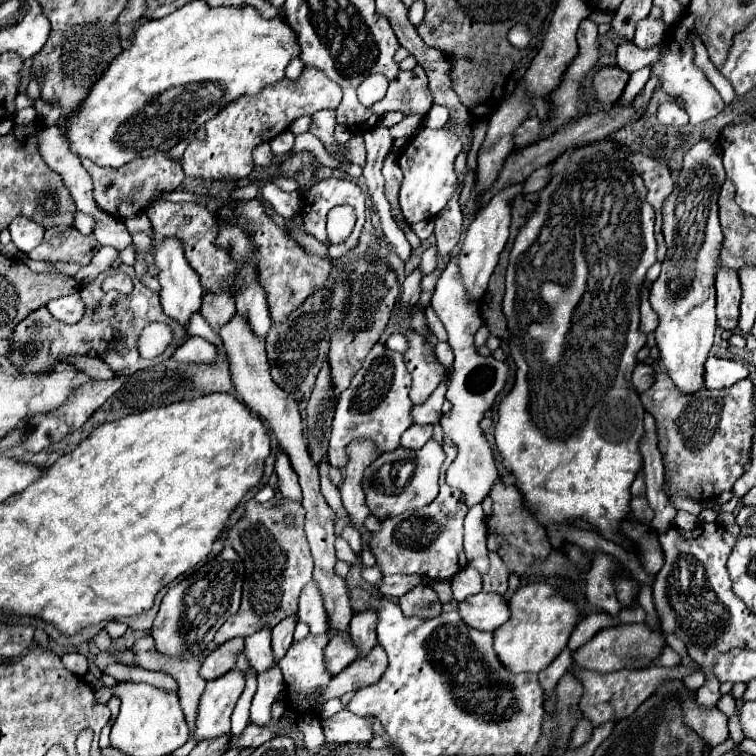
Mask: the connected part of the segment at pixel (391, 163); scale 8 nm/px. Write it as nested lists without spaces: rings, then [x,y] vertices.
[[[389,153],[383,161],[383,177],[385,177],[385,195],[391,203],[391,213],[399,221],[397,193],[399,193],[399,185],[401,185],[401,179],[403,179],[403,171],[401,171],[401,167],[397,163],[397,157],[393,153]]]

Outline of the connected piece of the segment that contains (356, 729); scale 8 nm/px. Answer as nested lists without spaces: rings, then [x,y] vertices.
[[[339,711],[323,723],[325,743],[327,745],[353,745],[353,743],[369,743],[373,739],[371,721],[367,717],[359,717],[351,711]]]

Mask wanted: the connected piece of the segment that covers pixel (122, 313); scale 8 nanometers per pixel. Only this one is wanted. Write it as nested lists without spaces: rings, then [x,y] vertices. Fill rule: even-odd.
[[[121,265],[119,269],[107,269],[107,271],[101,273],[95,281],[83,285],[83,301],[85,301],[85,315],[83,315],[83,319],[81,319],[79,323],[75,323],[75,325],[63,325],[61,321],[57,321],[55,317],[51,317],[51,313],[49,313],[45,307],[41,307],[41,309],[37,309],[37,311],[33,311],[31,315],[27,315],[25,321],[21,321],[21,323],[17,325],[17,329],[15,329],[13,337],[11,337],[9,361],[11,361],[13,365],[17,365],[23,373],[27,373],[27,371],[29,371],[29,373],[43,373],[43,369],[45,369],[45,371],[53,369],[61,357],[75,355],[75,353],[87,353],[89,349],[95,349],[99,355],[103,355],[105,363],[107,363],[115,373],[129,373],[129,371],[133,373],[133,371],[137,371],[137,369],[145,369],[145,367],[149,367],[149,365],[155,365],[155,363],[171,357],[171,355],[177,351],[177,347],[181,345],[181,341],[187,337],[185,327],[179,325],[177,321],[171,321],[171,317],[167,317],[167,315],[163,313],[161,303],[159,303],[159,295],[157,295],[155,291],[147,289],[147,287],[137,279],[133,267],[129,267],[129,265]],[[115,271],[117,271],[117,273],[125,273],[125,275],[129,275],[129,277],[133,279],[135,289],[133,289],[131,295],[121,295],[121,293],[117,293],[117,291],[105,293],[105,291],[101,289],[103,279],[109,277],[109,275],[113,275]],[[115,299],[117,299],[117,311],[111,307],[111,301],[115,301]],[[153,321],[163,321],[163,323],[171,325],[171,327],[173,327],[173,333],[175,333],[175,339],[173,339],[173,343],[169,345],[169,349],[167,349],[165,353],[161,353],[157,359],[143,359],[143,357],[139,355],[139,351],[137,351],[137,341],[139,341],[141,331],[143,331],[149,323],[153,323]],[[115,335],[125,341],[125,349],[123,349],[123,345],[121,345],[119,349],[113,349],[113,351],[107,353],[109,339],[115,337]]]

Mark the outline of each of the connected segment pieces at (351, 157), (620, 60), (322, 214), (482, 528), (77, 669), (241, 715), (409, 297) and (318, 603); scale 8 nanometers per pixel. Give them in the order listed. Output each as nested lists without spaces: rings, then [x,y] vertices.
[[[354,134],[343,144],[342,153],[346,155],[349,162],[358,163],[363,168],[366,163],[366,149],[362,135]]]
[[[621,41],[621,45],[617,47],[617,65],[623,69],[623,71],[637,71],[637,69],[643,69],[647,65],[651,65],[653,61],[659,59],[659,55],[663,53],[663,45],[657,45],[653,49],[639,49],[635,43],[629,43],[629,41]]]
[[[323,179],[323,181],[317,181],[317,183],[313,183],[313,185],[311,185],[311,187],[303,193],[303,201],[305,201],[305,207],[303,207],[301,217],[303,217],[305,233],[313,235],[313,237],[315,237],[315,239],[319,239],[319,241],[325,241],[325,239],[327,239],[327,233],[325,233],[327,213],[329,213],[333,207],[337,207],[337,205],[351,205],[351,207],[355,209],[355,213],[357,213],[355,229],[353,229],[353,233],[349,235],[349,239],[347,239],[347,241],[343,241],[343,243],[339,243],[339,245],[329,247],[329,255],[331,255],[333,259],[339,259],[339,257],[343,257],[345,253],[349,253],[351,249],[355,249],[355,247],[357,247],[359,233],[361,233],[363,223],[365,223],[365,195],[363,195],[363,191],[359,189],[359,185],[357,185],[357,183],[353,183],[353,181],[339,181],[339,179]]]
[[[481,503],[469,507],[465,517],[465,553],[469,565],[481,575],[489,569],[489,549],[487,549],[487,515],[483,513]]]
[[[65,653],[61,657],[61,661],[77,677],[83,677],[87,673],[87,657],[81,653]]]
[[[251,669],[245,675],[247,675],[245,691],[239,697],[237,707],[235,707],[233,715],[231,715],[231,735],[235,735],[235,737],[241,737],[241,731],[249,725],[249,705],[251,705],[251,699],[255,695],[255,689],[257,689],[257,679],[255,679],[257,673],[255,673],[255,669]]]
[[[413,269],[411,275],[407,275],[405,279],[405,285],[403,285],[403,295],[401,295],[401,307],[407,309],[407,307],[413,307],[419,297],[421,297],[421,279],[423,279],[423,273],[421,269]]]
[[[311,581],[299,597],[301,621],[309,625],[313,635],[323,635],[331,631],[331,621],[327,621],[327,609],[323,609],[323,597],[319,597],[319,587]]]

